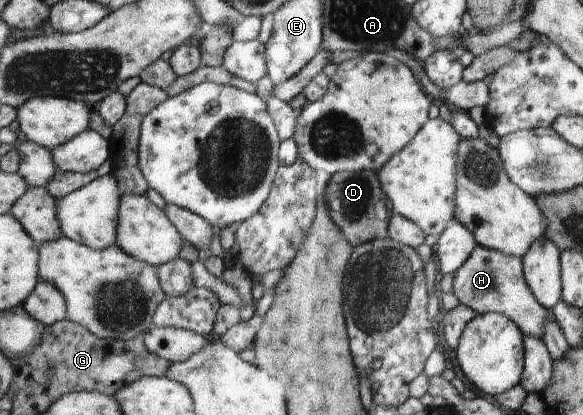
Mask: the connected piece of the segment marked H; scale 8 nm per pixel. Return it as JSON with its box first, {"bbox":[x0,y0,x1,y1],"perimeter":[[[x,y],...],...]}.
{"bbox":[453,245,554,340],"perimeter":[[[477,245],[465,264],[453,273],[453,293],[458,297],[460,304],[470,306],[470,309],[473,309],[478,315],[488,312],[504,314],[520,327],[522,333],[539,340],[545,335],[549,317],[554,317],[554,313],[542,306],[529,289],[528,282],[525,280],[524,263],[521,258],[503,254],[501,251],[488,249],[481,245]]]}

